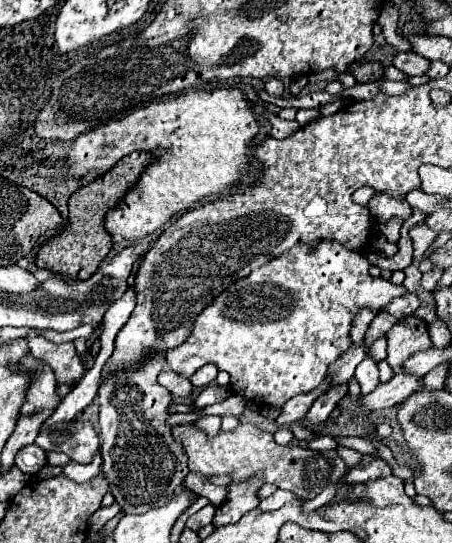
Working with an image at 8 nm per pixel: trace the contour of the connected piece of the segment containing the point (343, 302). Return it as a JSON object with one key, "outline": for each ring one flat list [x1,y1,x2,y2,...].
{"outline":[[319,243,315,249,311,247,293,247,289,249,287,253,283,253,283,257,275,257,273,261,265,263,261,269,253,271,251,277,245,277,243,281,237,281,233,285,229,285,195,321,193,325,193,331,191,331,191,337,179,345,177,349,171,349,167,351,165,355,165,361,169,361,169,369,171,371,177,371,179,375,185,375,185,377,191,377,199,367,203,367,205,363,215,363,219,367,219,371,227,371,231,375,231,389,233,393,245,397,247,401,251,403,257,403,257,405,271,405,271,407,283,407,285,401,289,401,291,397,299,395,299,393,305,393,305,391,313,391,323,379,325,379,325,373,329,369,329,365,339,359,351,345,351,327,353,327,353,319,355,315,361,311,361,309,373,309,375,313,379,313,385,305,389,305,389,301,393,301,395,297,407,293,405,285,393,285,389,279,383,279,383,277,373,277,369,273,369,261,363,253,357,253,357,251,349,251,345,247,341,247,339,243]]}

